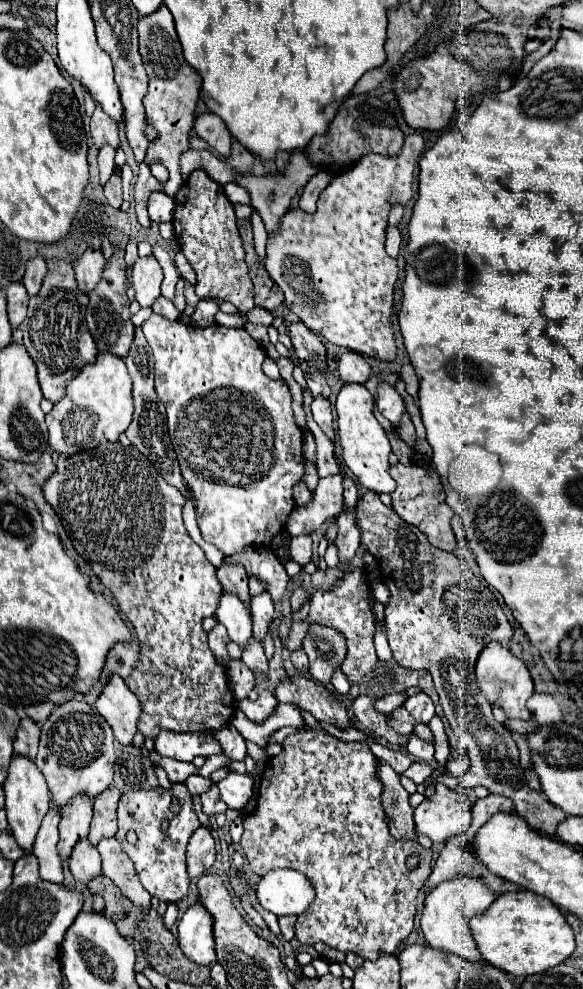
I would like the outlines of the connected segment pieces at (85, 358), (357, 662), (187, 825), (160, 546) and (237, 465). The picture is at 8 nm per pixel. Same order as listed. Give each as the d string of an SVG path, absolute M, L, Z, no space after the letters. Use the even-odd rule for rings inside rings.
M46 260L48 272L42 280L42 288L36 296L28 300L28 316L22 322L24 346L38 366L38 380L44 398L58 402L64 396L66 384L78 374L84 364L96 360L96 344L88 332L84 314L88 306L88 296L78 290L74 282L72 264L62 260Z
M364 568L348 572L344 578L338 580L338 584L334 586L334 590L330 592L316 592L310 598L310 616L306 618L306 622L298 622L292 624L290 634L284 642L284 646L292 652L302 648L302 638L308 632L308 624L324 624L330 626L338 632L344 634L346 638L346 658L342 662L342 672L348 676L350 682L358 682L358 684L370 684L372 682L372 670L376 666L376 650L374 650L374 614L368 606L368 574Z
M174 784L172 790L136 790L126 792L118 804L118 832L116 840L122 844L122 850L134 862L134 868L140 876L142 886L162 902L178 902L188 892L188 870L186 870L186 846L194 830L200 826L196 814L192 812L192 796L184 784ZM172 798L178 798L180 810L172 812ZM162 818L168 818L167 835L161 830ZM134 830L138 834L138 844L128 844L126 832Z
M102 442L94 450L68 456L64 470L56 470L46 478L42 492L66 528L76 552L114 594L120 610L136 630L140 656L126 684L142 704L138 730L144 738L154 740L160 730L216 732L226 726L234 714L234 696L226 672L208 648L208 634L202 628L202 620L214 616L222 586L216 578L216 568L184 528L182 508L186 500L178 488L170 486L138 448Z
M152 314L144 324L142 324L144 336L152 348L154 356L154 386L158 398L166 406L166 418L168 418L168 434L172 440L172 446L176 450L180 470L184 476L184 482L190 486L194 498L196 498L196 514L198 514L198 524L204 540L212 542L218 550L222 550L224 556L232 556L242 552L244 546L262 546L270 544L270 540L280 534L286 526L286 518L294 508L294 498L292 498L292 488L302 480L304 476L304 454L302 454L302 430L294 422L294 412L292 412L292 394L286 386L286 382L278 382L268 378L262 372L262 360L266 358L264 348L244 330L244 328L228 328L228 326L192 326L192 324L182 324L178 320L166 320L162 316Z

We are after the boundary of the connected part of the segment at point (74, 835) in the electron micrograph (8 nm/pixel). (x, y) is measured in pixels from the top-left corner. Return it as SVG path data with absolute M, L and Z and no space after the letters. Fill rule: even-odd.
M80 794L74 796L66 806L66 810L62 810L62 820L60 820L58 852L62 860L68 860L74 844L88 836L90 820L92 820L92 798Z

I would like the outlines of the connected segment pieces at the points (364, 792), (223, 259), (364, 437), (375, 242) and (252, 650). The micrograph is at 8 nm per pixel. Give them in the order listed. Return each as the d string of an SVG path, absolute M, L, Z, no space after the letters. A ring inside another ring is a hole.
M298 730L284 738L282 752L266 762L260 778L258 804L256 810L244 818L240 846L258 876L276 868L292 868L302 872L314 886L314 904L296 920L298 942L304 946L324 942L342 952L356 952L364 960L376 960L378 952L394 954L400 942L412 932L416 896L432 872L432 850L390 836L380 798L378 758L370 752L370 746L366 742L340 742L322 730ZM410 854L420 856L416 870L406 868Z
M204 170L192 172L178 190L172 226L180 250L196 272L194 288L198 298L232 302L238 310L250 312L254 308L254 286L244 262L244 246L238 234L234 206L226 198L224 188Z
M344 384L338 400L336 400L336 414L338 414L338 436L336 442L342 448L344 464L352 470L352 474L358 478L358 482L376 494L392 494L396 488L396 482L388 474L388 454L392 452L388 436L384 428L378 424L378 420L372 414L374 398L362 384Z
M414 132L404 138L404 146L396 156L362 156L354 168L336 176L334 182L330 182L322 190L318 198L318 210L314 214L306 214L300 208L292 208L280 218L278 230L268 234L264 266L270 278L284 292L286 306L306 326L310 326L312 332L322 334L328 342L380 360L396 358L390 316L394 302L394 284L398 280L398 266L396 260L390 258L384 250L388 212L392 204L406 204L412 198L412 172L422 150L424 140L420 134Z
M254 636L246 642L242 660L246 662L246 666L250 666L250 668L254 670L254 674L256 674L256 682L266 680L266 674L268 674L268 660L266 660L266 656L264 656L262 644L260 644Z

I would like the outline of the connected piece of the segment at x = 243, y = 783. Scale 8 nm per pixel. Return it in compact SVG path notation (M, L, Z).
M228 772L228 776L218 782L218 786L220 786L220 798L228 804L228 808L240 810L252 798L254 780L248 774Z

